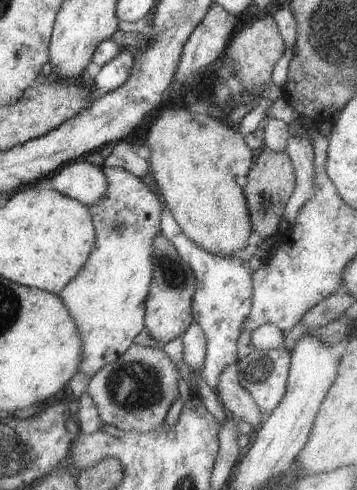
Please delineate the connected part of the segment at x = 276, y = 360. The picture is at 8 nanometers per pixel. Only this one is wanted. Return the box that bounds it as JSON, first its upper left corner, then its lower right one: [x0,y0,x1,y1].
[238,348,291,414]

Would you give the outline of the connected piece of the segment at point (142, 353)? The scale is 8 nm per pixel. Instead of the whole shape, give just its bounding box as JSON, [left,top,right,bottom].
[87,343,183,432]

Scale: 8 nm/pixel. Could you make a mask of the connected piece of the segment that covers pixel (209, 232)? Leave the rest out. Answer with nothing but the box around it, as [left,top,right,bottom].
[147,107,254,256]

